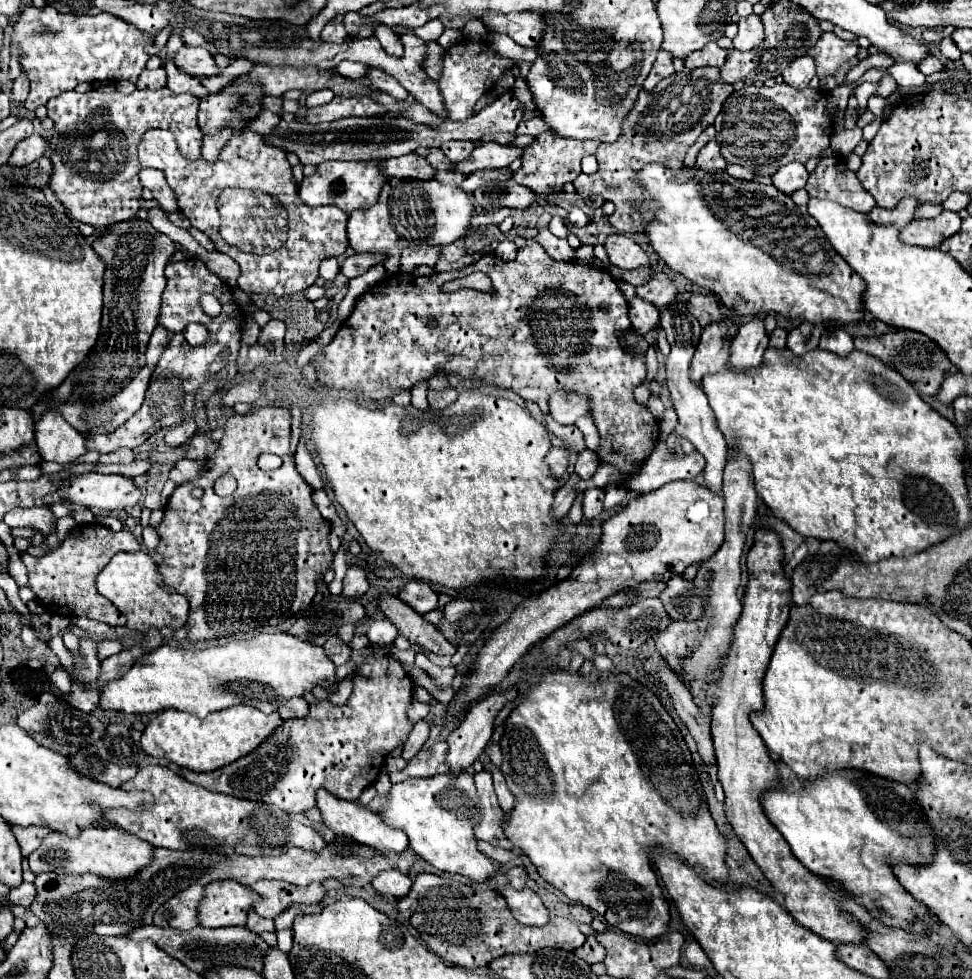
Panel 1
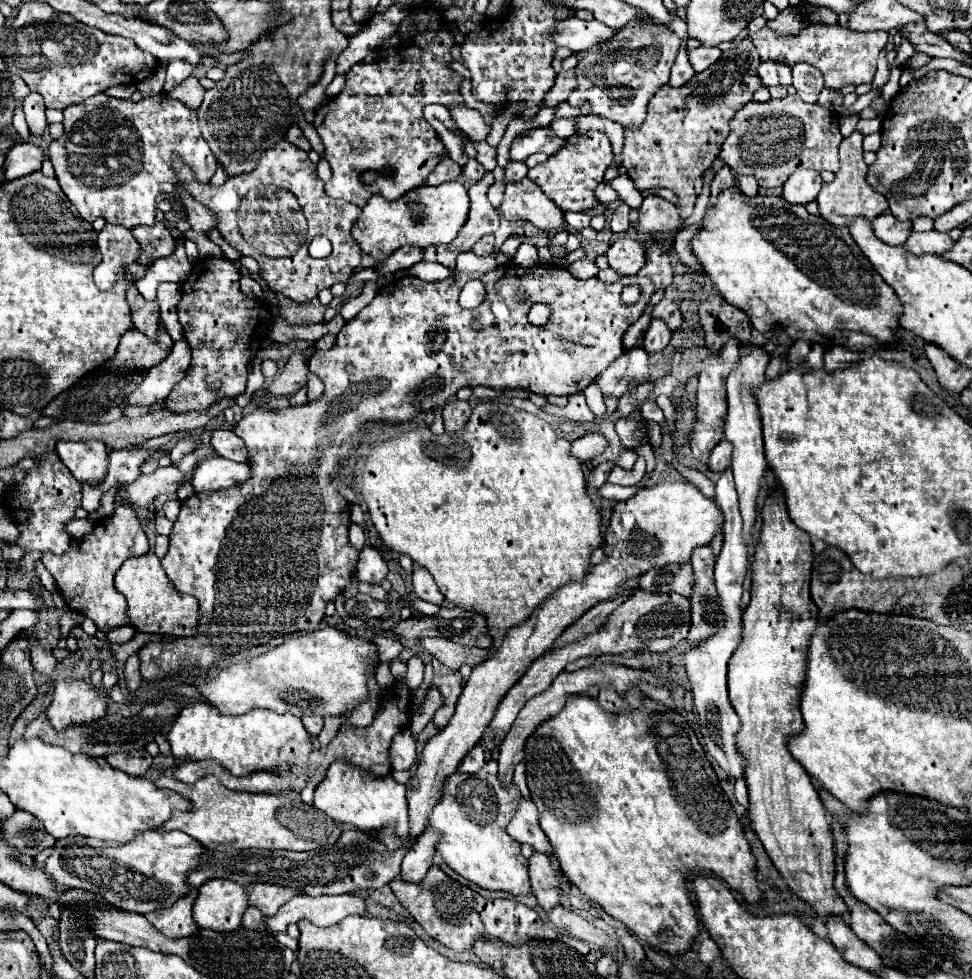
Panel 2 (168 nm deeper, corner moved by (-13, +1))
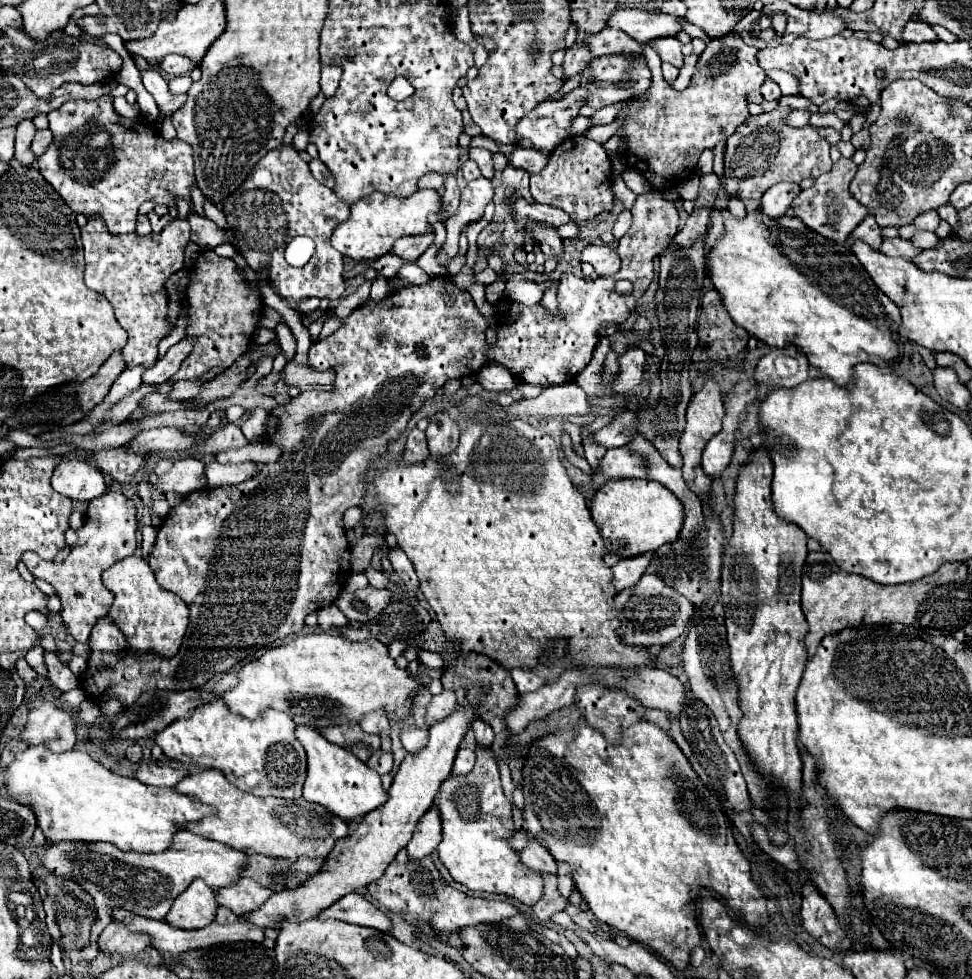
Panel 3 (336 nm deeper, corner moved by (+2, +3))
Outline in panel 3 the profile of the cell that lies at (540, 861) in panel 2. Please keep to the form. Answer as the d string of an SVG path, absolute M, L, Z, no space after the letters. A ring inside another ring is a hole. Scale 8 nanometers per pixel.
M541 875L545 881L545 895L539 903L535 903L531 909L541 921L549 921L553 913L565 911L569 901L557 891L557 877L555 875Z

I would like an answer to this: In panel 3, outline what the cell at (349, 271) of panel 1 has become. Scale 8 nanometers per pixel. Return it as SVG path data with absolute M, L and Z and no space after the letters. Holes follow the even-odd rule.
M429 231L429 235L413 235L405 239L397 239L397 243L393 245L393 253L405 261L415 261L433 245L433 241L435 241L433 231Z

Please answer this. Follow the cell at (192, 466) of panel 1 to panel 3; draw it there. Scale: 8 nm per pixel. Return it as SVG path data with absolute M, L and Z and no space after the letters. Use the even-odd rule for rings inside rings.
M217 461L207 463L205 477L209 487L223 487L223 485L237 485L251 475L257 473L257 463L239 463L239 465L221 465Z

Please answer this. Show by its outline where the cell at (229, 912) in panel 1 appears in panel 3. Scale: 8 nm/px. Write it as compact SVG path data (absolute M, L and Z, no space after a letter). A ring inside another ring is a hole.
M195 879L175 901L165 921L177 929L201 929L215 919L215 891L205 881Z

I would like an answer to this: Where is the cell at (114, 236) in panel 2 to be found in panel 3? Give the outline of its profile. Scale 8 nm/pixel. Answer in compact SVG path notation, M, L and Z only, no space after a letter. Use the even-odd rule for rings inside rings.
M93 215L87 219L87 225L81 229L81 241L83 241L83 249L85 249L85 285L97 293L101 293L115 309L115 317L119 321L119 325L129 333L129 341L125 345L125 349L121 351L125 367L153 367L157 361L157 345L163 337L167 337L173 329L173 325L167 319L167 289L165 283L169 281L169 277L173 273L177 273L179 269L183 269L183 249L189 243L189 223L185 219L175 219L171 221L167 227L163 227L161 233L151 233L145 237L139 237L137 233L127 233L127 235L113 235L109 233L109 229L105 227L105 221L99 219L99 215Z

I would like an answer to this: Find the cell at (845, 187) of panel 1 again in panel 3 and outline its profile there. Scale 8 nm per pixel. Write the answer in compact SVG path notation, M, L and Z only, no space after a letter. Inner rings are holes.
M841 157L837 163L833 163L833 169L829 173L817 177L809 189L801 191L793 199L795 217L799 217L811 231L825 235L835 243L843 243L849 237L849 233L867 217L867 209L861 203L857 203L857 199L853 199L853 195L849 193L849 183L855 173L857 165L851 159Z

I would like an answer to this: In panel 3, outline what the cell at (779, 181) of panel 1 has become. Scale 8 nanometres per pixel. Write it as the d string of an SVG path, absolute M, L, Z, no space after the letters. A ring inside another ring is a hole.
M775 183L765 191L761 197L761 211L767 217L783 217L785 211L791 207L791 201L799 195L797 183Z

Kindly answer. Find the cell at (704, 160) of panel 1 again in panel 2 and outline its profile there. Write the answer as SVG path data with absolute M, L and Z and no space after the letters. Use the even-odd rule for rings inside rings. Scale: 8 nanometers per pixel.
M722 165L722 169L718 169L716 171L716 175L714 175L714 181L712 181L712 185L710 185L710 189L712 189L712 199L710 199L710 203L714 205L714 201L716 201L716 195L720 193L720 191L724 191L724 189L728 189L728 187L732 187L736 181L734 181L734 175L732 175L732 169L728 167L728 165Z

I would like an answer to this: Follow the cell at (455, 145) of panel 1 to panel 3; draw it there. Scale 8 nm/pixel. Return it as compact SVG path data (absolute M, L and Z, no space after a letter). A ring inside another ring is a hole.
M471 147L469 157L479 165L483 177L493 179L495 169L493 169L493 153L491 153L491 151L487 151L487 149L479 149L479 147Z

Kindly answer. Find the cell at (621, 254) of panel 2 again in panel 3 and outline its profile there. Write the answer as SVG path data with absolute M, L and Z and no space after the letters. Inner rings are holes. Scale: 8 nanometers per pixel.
M587 245L581 253L581 263L591 263L601 277L615 275L621 269L621 259L609 245Z

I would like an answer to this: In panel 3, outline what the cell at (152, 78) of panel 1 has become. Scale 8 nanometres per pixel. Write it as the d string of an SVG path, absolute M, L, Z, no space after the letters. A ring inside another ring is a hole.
M167 55L163 61L161 61L161 69L173 77L177 75L187 75L191 69L195 69L197 63L193 63L191 59L183 57L183 55Z

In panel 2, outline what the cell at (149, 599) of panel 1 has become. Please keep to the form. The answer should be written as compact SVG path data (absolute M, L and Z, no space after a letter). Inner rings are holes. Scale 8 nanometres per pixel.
M146 553L140 557L126 559L116 573L116 589L128 601L128 617L130 625L142 633L160 633L160 635L176 635L188 637L196 633L198 625L198 601L192 595L182 595L174 589L172 581L166 577L160 567L160 559L154 553Z

